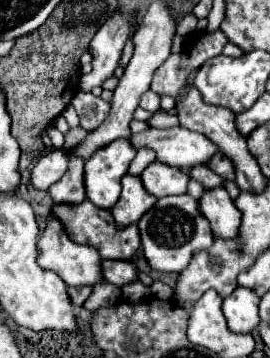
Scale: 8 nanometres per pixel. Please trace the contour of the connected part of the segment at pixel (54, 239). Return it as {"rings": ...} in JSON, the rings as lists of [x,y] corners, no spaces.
{"rings":[[[49,217],[47,229],[39,235],[39,243],[37,245],[39,245],[39,251],[41,251],[39,265],[43,269],[55,271],[69,287],[83,287],[83,285],[93,287],[95,283],[105,281],[103,279],[103,267],[101,267],[103,259],[101,259],[99,251],[95,247],[91,247],[91,245],[77,245],[77,243],[73,243],[55,217]]]}

